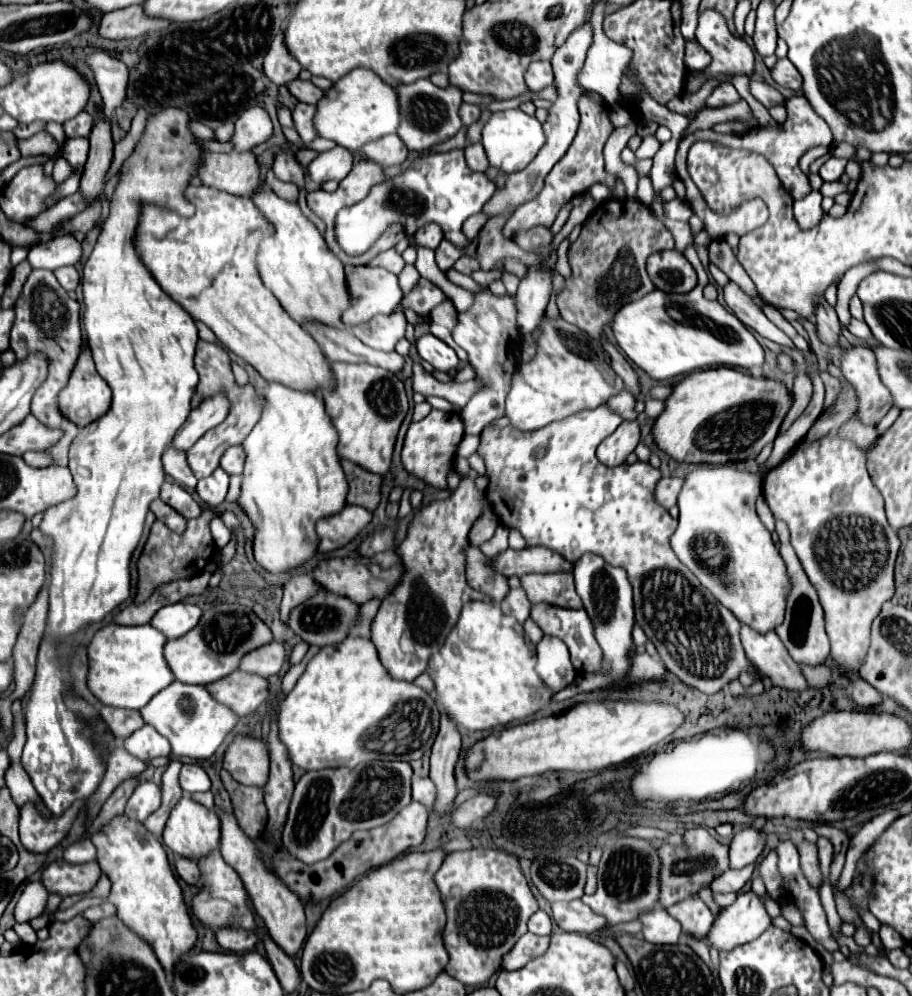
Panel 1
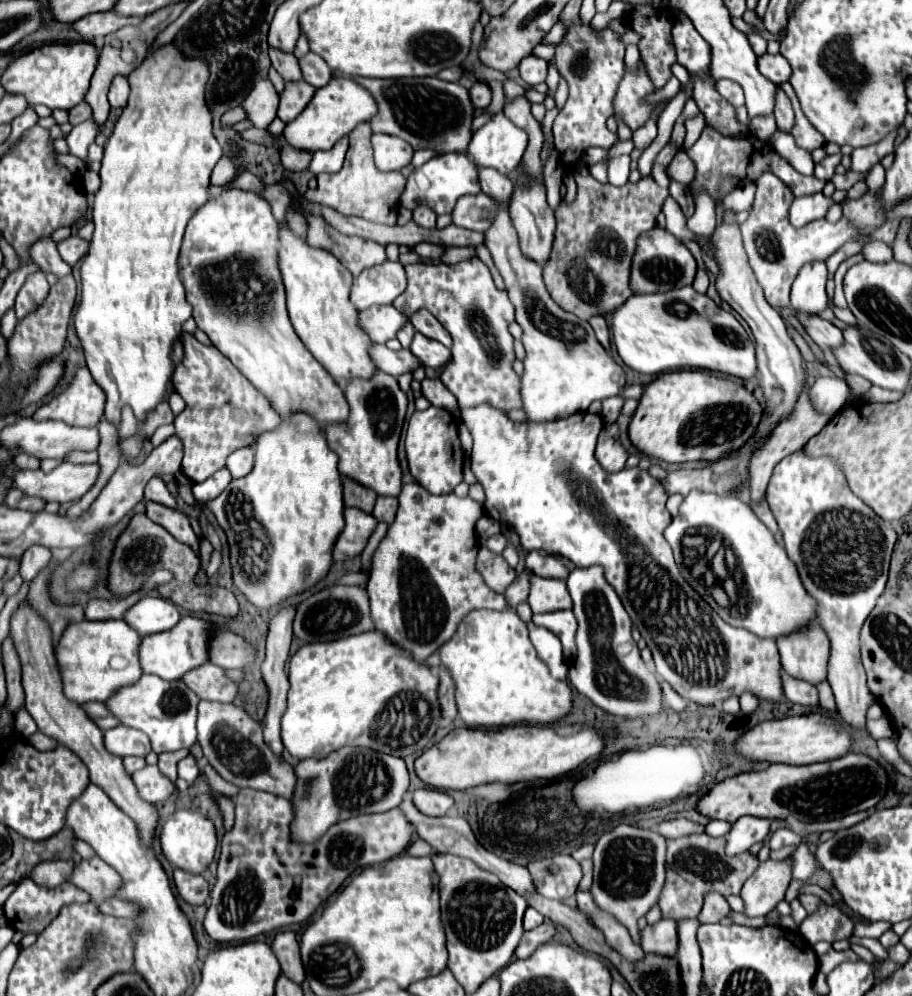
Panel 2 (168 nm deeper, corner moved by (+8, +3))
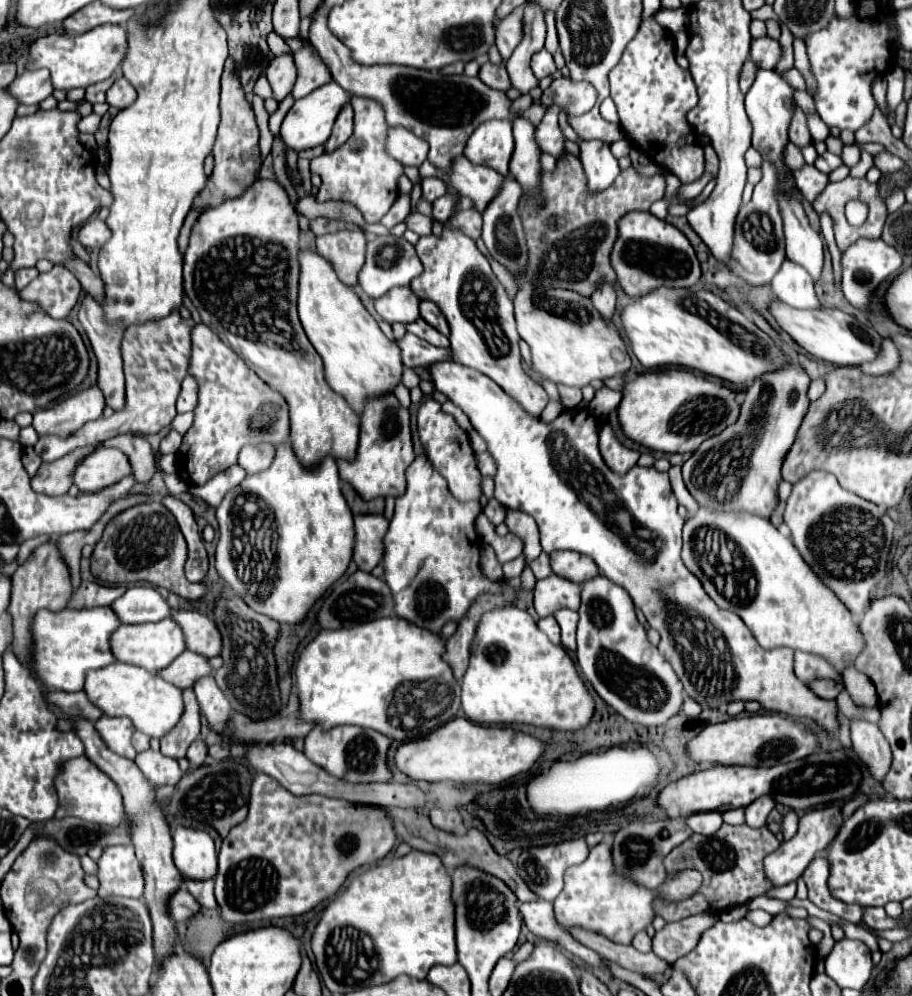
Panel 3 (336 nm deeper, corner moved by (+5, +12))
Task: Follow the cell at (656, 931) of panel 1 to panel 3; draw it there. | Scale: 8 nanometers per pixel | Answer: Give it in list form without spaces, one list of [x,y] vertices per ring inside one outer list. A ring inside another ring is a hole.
[[[707,911],[707,913],[681,919],[677,923],[667,923],[653,937],[653,953],[659,959],[673,965],[677,959],[693,951],[699,941],[699,935],[717,921],[719,921],[719,915],[713,911]]]

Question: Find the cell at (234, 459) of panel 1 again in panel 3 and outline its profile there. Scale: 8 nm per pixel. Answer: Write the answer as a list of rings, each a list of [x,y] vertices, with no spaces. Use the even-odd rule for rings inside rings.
[[[257,443],[257,445],[245,445],[239,451],[239,465],[247,473],[259,473],[271,465],[275,447],[271,443]]]

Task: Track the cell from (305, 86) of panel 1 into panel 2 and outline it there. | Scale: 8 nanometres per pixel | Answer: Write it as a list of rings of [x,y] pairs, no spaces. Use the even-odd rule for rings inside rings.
[[[272,48],[270,50],[270,60],[272,60],[272,66],[282,74],[282,78],[286,82],[288,80],[302,80],[302,74],[300,74],[300,68],[298,68],[298,60],[296,60],[294,54],[278,50],[278,48]]]

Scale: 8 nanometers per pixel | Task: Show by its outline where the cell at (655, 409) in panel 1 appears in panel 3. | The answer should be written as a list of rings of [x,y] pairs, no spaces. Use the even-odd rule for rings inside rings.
[[[603,387],[603,389],[599,389],[595,393],[595,399],[589,403],[589,411],[597,419],[603,419],[603,417],[607,417],[611,411],[615,411],[619,407],[621,399],[623,399],[621,391],[611,391],[611,389]]]

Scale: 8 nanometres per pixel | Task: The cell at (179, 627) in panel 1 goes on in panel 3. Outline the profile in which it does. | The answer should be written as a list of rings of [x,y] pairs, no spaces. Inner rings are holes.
[[[145,585],[127,589],[125,595],[111,605],[111,609],[119,613],[123,623],[149,623],[171,615],[171,605],[163,599],[163,595]]]

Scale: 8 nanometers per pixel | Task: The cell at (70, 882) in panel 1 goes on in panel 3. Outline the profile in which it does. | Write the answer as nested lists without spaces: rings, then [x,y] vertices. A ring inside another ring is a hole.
[[[113,845],[103,849],[97,861],[99,897],[133,897],[139,899],[145,889],[143,871],[131,845]]]

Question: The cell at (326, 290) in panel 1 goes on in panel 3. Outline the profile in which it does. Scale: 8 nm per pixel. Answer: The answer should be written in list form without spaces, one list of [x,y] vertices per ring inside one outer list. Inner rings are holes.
[[[299,249],[299,319],[325,363],[325,379],[359,413],[371,395],[393,391],[401,381],[403,363],[395,341],[389,341],[359,295],[339,281],[335,267],[311,249]]]

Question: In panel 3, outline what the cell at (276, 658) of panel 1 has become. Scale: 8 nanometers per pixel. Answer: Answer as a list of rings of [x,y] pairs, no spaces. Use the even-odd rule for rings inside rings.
[[[173,611],[171,617],[183,627],[187,649],[209,657],[217,657],[221,653],[223,639],[211,617],[199,611]]]

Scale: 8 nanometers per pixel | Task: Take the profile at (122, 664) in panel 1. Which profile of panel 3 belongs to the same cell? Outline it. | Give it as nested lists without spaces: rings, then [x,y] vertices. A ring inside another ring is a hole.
[[[111,607],[63,609],[57,613],[39,611],[39,615],[35,615],[35,673],[51,689],[81,691],[87,671],[117,663],[111,651],[111,635],[119,627],[121,621]]]

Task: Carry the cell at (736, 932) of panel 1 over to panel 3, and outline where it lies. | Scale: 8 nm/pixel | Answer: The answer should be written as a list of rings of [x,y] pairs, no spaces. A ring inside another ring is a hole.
[[[837,807],[807,811],[799,821],[799,831],[795,833],[795,837],[789,841],[783,841],[779,845],[779,849],[773,851],[771,855],[767,855],[763,861],[765,877],[771,881],[771,885],[781,887],[781,885],[787,885],[787,883],[795,881],[797,877],[801,877],[803,871],[807,869],[807,865],[815,859],[815,855],[827,847],[831,837],[835,837],[835,831],[839,831],[841,823],[843,823],[843,817],[841,817],[841,811]]]

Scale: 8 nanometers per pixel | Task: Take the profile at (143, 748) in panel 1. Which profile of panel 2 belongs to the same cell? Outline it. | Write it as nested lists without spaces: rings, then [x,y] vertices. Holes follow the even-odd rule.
[[[116,726],[104,732],[104,744],[110,754],[116,754],[120,758],[124,756],[146,756],[150,748],[148,736],[144,732],[128,728],[128,726]]]

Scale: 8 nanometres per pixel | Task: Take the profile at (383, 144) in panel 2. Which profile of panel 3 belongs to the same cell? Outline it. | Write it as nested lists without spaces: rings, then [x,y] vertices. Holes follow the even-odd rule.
[[[389,127],[385,151],[399,163],[419,167],[427,159],[427,149],[427,141],[419,139],[417,135],[411,135],[411,131],[407,131],[405,127]]]

